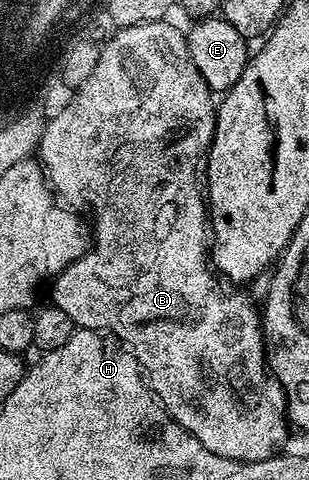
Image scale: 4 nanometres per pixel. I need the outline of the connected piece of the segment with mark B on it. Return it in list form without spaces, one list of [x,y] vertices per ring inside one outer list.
[[[161,21],[158,23],[139,23],[133,27],[119,28],[119,30],[115,32],[117,35],[114,36],[108,44],[105,45],[104,43],[103,46],[100,47],[100,56],[98,57],[98,63],[94,66],[93,73],[91,73],[90,77],[87,77],[84,84],[75,88],[75,90],[71,92],[72,97],[70,96],[67,100],[66,109],[63,110],[58,117],[54,117],[53,120],[49,121],[49,125],[46,128],[46,133],[43,133],[40,138],[38,162],[43,170],[45,179],[48,180],[49,187],[52,188],[53,192],[55,192],[55,194],[59,196],[59,198],[63,200],[69,208],[80,209],[76,207],[80,207],[83,203],[85,203],[85,205],[92,210],[90,227],[94,232],[94,242],[91,244],[90,250],[88,250],[88,252],[85,253],[81,259],[75,259],[75,261],[73,261],[73,263],[71,263],[65,271],[61,271],[59,275],[55,276],[53,283],[56,284],[52,287],[51,302],[58,309],[62,309],[62,313],[66,313],[66,317],[70,317],[73,324],[75,324],[77,328],[87,329],[89,331],[106,331],[115,335],[121,343],[125,344],[135,359],[139,361],[141,368],[143,368],[146,372],[147,386],[150,388],[151,394],[155,396],[155,398],[156,395],[160,398],[157,399],[159,406],[163,407],[164,410],[167,411],[168,416],[170,416],[170,418],[172,418],[172,420],[174,420],[178,425],[182,425],[182,429],[186,429],[194,437],[198,437],[198,441],[202,441],[202,445],[206,445],[206,449],[210,453],[218,453],[218,457],[230,457],[231,459],[241,459],[242,461],[258,461],[259,459],[265,459],[266,457],[277,454],[277,452],[283,448],[280,446],[287,441],[290,427],[286,422],[285,412],[281,410],[281,408],[279,411],[279,409],[276,408],[270,400],[268,400],[268,395],[264,392],[264,386],[267,385],[269,376],[266,374],[266,348],[264,346],[264,328],[262,326],[261,312],[258,310],[257,304],[255,307],[254,304],[248,303],[247,297],[240,292],[243,290],[228,289],[232,291],[223,291],[223,289],[220,288],[221,280],[218,278],[217,272],[214,270],[210,262],[210,231],[206,226],[206,156],[208,153],[208,147],[212,144],[212,138],[214,137],[214,129],[216,128],[216,108],[218,103],[214,98],[214,92],[212,92],[206,85],[206,81],[202,75],[198,73],[198,69],[190,57],[190,53],[188,52],[188,40],[185,32],[183,30],[179,31],[174,24],[168,22],[169,21]]]

